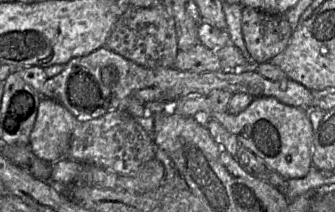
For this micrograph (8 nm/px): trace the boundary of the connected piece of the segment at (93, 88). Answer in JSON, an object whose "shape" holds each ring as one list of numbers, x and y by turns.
{"shape":[[106,47,72,58,61,73,48,78,39,92,65,107,77,121,99,118,106,113,124,110,126,101,136,98,141,102,175,102,190,94,208,96,215,90,232,94,246,93,254,98,274,97,283,104,307,111,312,107,312,92,289,78,272,81,254,69,234,69,233,72,190,72,172,68,150,69,140,66]]}

